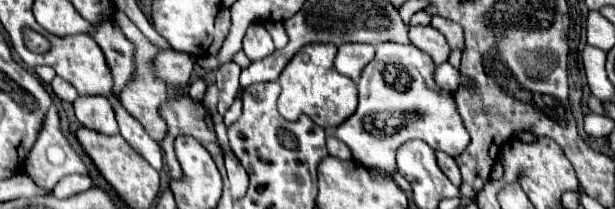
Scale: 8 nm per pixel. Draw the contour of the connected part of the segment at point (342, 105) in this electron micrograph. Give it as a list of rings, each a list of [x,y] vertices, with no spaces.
[[[310,43],[304,45],[292,61],[284,67],[278,77],[282,93],[278,97],[278,111],[286,121],[296,121],[300,115],[308,115],[322,129],[338,127],[344,123],[358,105],[356,83],[334,69],[336,45],[332,43]]]

